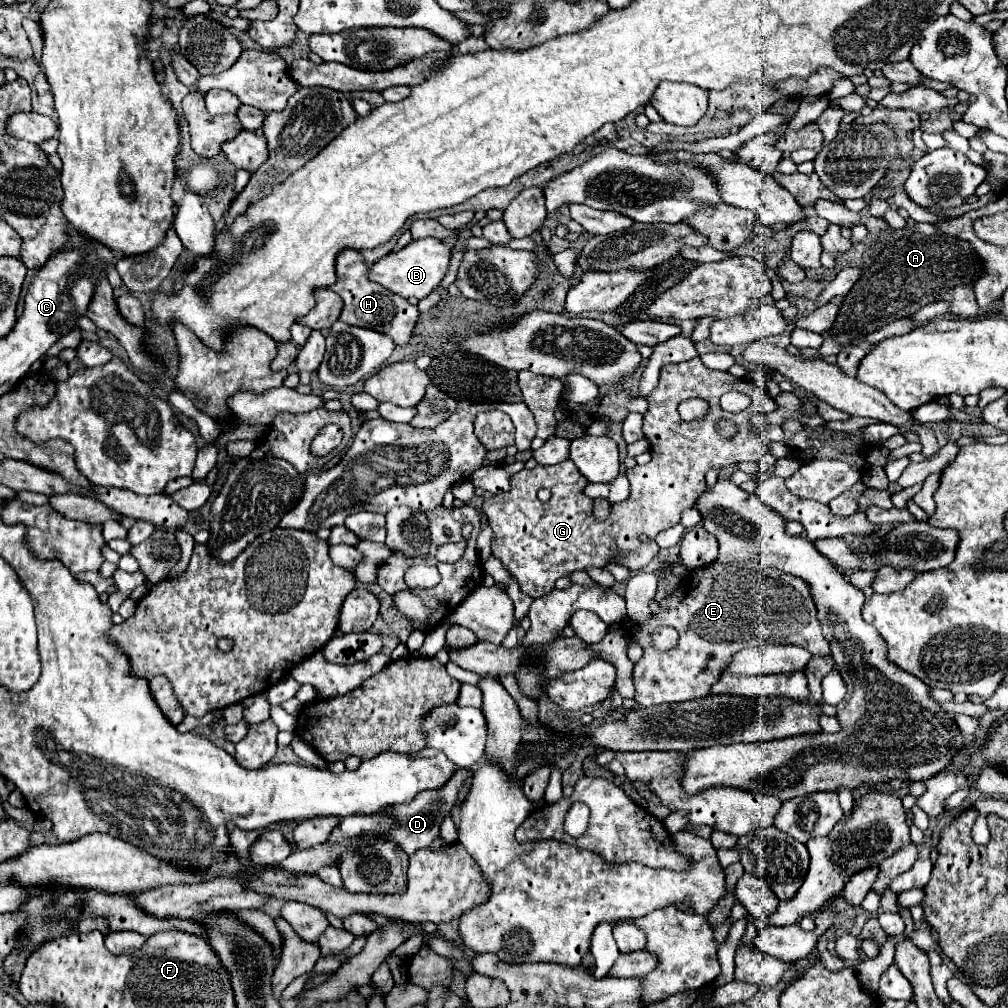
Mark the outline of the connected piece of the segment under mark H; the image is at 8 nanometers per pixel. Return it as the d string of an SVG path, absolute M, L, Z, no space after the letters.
M346 250L340 252L336 258L336 284L330 286L340 298L344 300L344 308L340 314L340 320L352 326L368 326L376 332L384 332L386 336L392 338L396 346L406 346L414 334L414 328L418 324L418 308L416 304L408 302L402 296L396 296L394 292L388 292L384 286L368 280L368 270L370 266L362 260L362 254L356 250Z

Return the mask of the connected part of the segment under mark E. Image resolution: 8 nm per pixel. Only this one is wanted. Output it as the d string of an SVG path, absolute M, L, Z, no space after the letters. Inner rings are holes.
M736 560L732 564L712 562L704 568L696 568L684 578L678 590L664 600L660 600L660 612L652 614L644 624L624 620L620 630L634 640L643 649L642 660L634 666L634 684L636 684L636 702L640 706L654 706L662 702L686 702L710 694L710 686L720 678L720 668L732 660L732 656L744 648L760 644L796 644L808 648L814 656L828 656L830 644L822 634L822 626L816 616L816 604L808 582L798 576L780 572L778 568L752 564L752 560ZM658 626L672 626L680 634L676 648L668 652L656 652L650 648L650 630Z

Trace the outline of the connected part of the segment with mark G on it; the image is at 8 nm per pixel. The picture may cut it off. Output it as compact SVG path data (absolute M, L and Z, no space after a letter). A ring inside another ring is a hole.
M700 358L662 366L660 382L646 400L648 410L644 412L642 430L650 442L652 460L646 466L628 470L630 496L624 502L614 504L606 520L598 522L594 518L592 500L584 494L588 480L584 480L572 460L564 460L556 466L520 470L510 478L510 492L486 498L482 508L494 532L492 554L502 560L524 594L540 598L554 590L558 578L592 566L606 568L610 562L618 562L628 570L642 570L658 552L658 544L652 540L660 530L678 524L682 512L694 506L696 498L706 488L704 476L710 468L724 468L732 462L746 460L758 462L768 452L770 440L766 434L752 430L752 416L756 412L774 412L778 408L774 398L758 386L752 386L750 380L740 380L728 372L706 368ZM730 390L750 396L750 410L740 414L724 412L718 400ZM688 398L710 402L710 412L700 420L684 422L678 414L678 404ZM720 418L728 418L738 426L738 436L734 440L720 440L716 434L714 424ZM540 488L552 492L548 502L538 500L536 492ZM638 534L646 534L650 542L640 542Z

